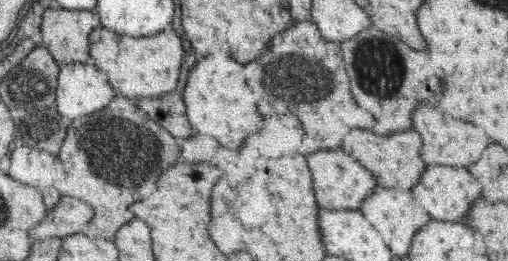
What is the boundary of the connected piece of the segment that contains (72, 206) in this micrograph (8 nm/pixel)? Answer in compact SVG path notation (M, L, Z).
M62 195L58 205L48 214L48 220L56 226L56 234L66 238L84 232L93 216L93 209L86 202Z

